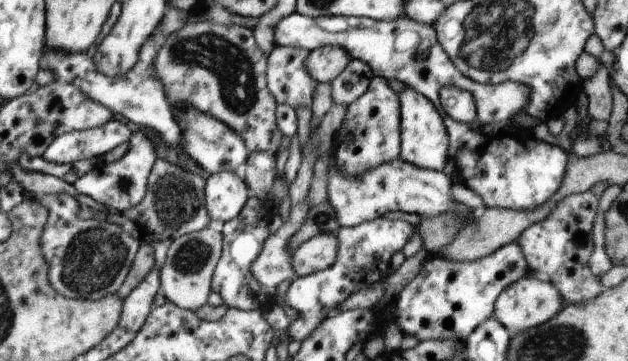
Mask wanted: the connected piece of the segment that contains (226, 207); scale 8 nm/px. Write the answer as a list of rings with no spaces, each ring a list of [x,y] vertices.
[[[226,170],[210,174],[204,185],[204,204],[208,214],[221,224],[234,218],[249,196],[245,182]]]

